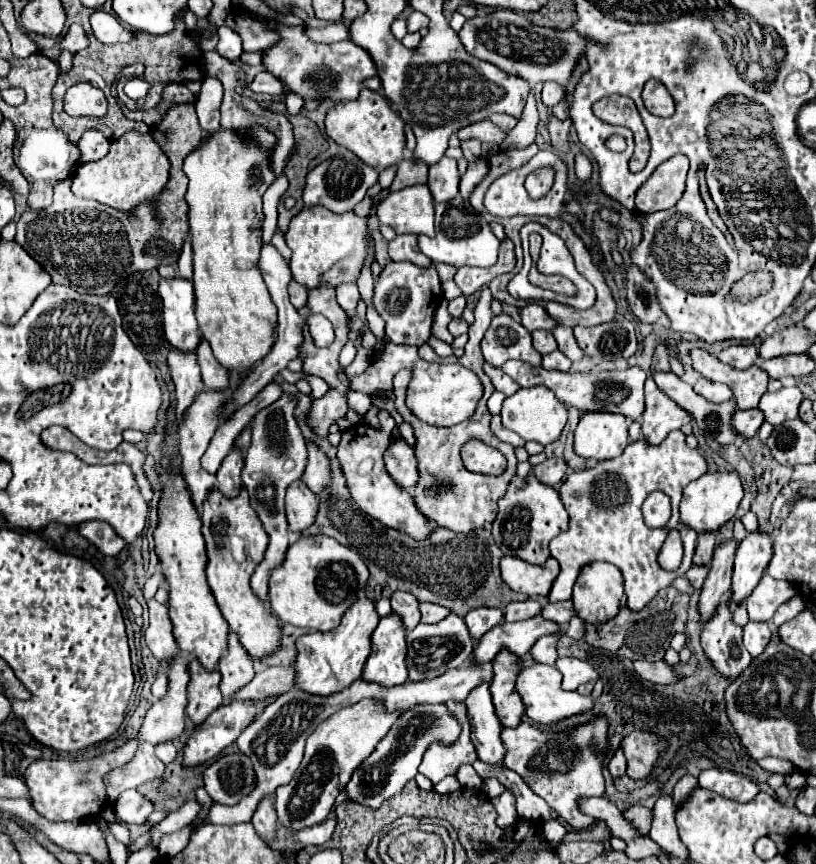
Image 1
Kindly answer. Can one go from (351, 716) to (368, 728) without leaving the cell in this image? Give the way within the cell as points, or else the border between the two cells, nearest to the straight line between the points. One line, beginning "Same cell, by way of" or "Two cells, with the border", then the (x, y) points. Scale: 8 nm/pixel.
Same cell, by way of (362, 718)

